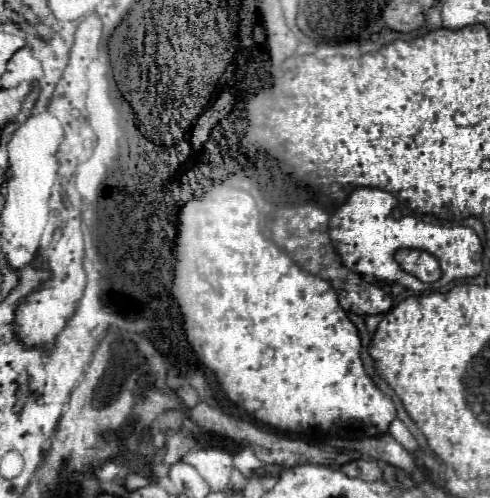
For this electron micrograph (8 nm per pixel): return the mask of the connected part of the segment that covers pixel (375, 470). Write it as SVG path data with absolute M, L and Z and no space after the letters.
M374 459L358 461L358 469L360 469L360 477L366 479L366 481L378 481L378 479L382 479L382 469L378 467L378 463Z

